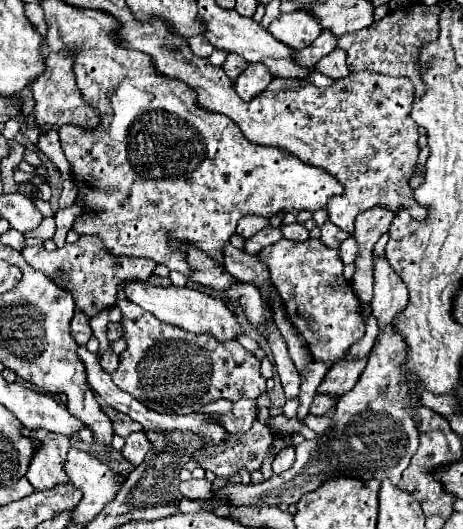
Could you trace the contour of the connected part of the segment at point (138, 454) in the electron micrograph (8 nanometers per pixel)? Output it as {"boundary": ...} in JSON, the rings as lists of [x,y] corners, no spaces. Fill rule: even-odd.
{"boundary":[[[138,431],[138,433],[132,433],[130,437],[126,437],[126,445],[122,447],[122,455],[126,461],[130,461],[134,467],[138,467],[144,461],[144,455],[148,453],[150,447],[152,445],[146,439],[146,433]]]}

